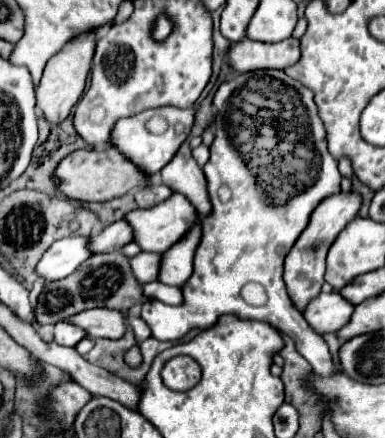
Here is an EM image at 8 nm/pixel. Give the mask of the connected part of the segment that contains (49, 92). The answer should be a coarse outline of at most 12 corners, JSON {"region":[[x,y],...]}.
{"region":[[95,34],[69,40],[45,66],[37,108],[63,122],[85,90]]}

